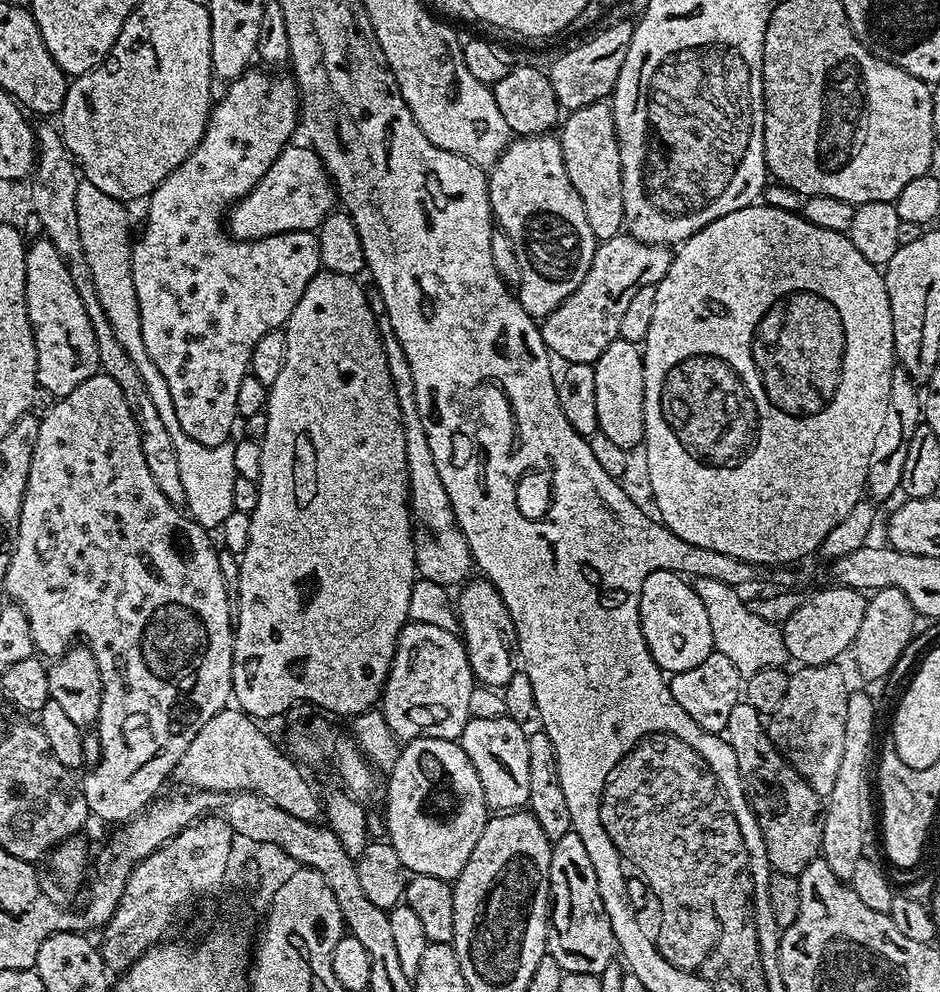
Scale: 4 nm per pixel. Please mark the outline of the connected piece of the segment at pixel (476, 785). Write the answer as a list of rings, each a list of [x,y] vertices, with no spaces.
[[[442,738],[407,741],[386,780],[386,836],[394,850],[398,850],[405,869],[418,876],[455,881],[490,819],[478,770],[474,770],[474,762],[470,762],[466,750],[457,741]]]

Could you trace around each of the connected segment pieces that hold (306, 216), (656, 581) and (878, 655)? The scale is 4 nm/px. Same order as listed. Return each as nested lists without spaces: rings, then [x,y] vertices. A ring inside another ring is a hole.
[[[289,146],[241,200],[231,205],[226,228],[236,240],[261,240],[279,232],[316,232],[338,204],[324,160],[311,146]]]
[[[660,568],[649,573],[646,582],[642,582],[639,618],[642,634],[654,662],[665,674],[694,670],[694,666],[706,662],[714,650],[706,606],[702,606],[702,598],[698,598],[695,587],[684,580],[687,579],[681,573]]]
[[[877,588],[867,597],[866,614],[862,626],[858,626],[856,640],[852,643],[850,656],[856,659],[856,668],[864,680],[880,680],[892,672],[892,667],[904,656],[912,631],[916,628],[918,614],[910,606],[910,598],[897,588]]]

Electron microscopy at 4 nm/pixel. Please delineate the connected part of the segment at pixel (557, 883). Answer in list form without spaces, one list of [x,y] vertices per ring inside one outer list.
[[[574,831],[562,834],[552,844],[550,854],[550,915],[548,917],[547,955],[558,962],[565,973],[581,972],[599,976],[614,962],[618,952],[618,941],[612,929],[612,918],[606,914],[598,890],[598,878],[594,874],[594,862],[582,846],[582,838]]]

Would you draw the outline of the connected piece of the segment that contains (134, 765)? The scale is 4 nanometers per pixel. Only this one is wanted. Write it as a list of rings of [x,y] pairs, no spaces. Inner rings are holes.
[[[103,372],[96,373],[82,382],[81,386],[76,386],[71,394],[68,396],[57,399],[55,404],[46,414],[40,419],[38,426],[38,442],[34,442],[34,454],[30,458],[30,474],[26,478],[26,490],[22,498],[22,510],[20,511],[20,521],[18,522],[18,534],[16,535],[16,545],[12,547],[12,557],[10,558],[10,566],[6,570],[6,578],[2,582],[2,588],[8,591],[7,599],[9,601],[18,603],[26,610],[26,614],[30,618],[30,632],[34,634],[34,642],[36,643],[36,651],[41,657],[55,658],[60,656],[64,651],[73,643],[72,640],[75,636],[81,636],[83,643],[94,654],[94,658],[98,662],[98,674],[102,678],[102,706],[100,707],[100,719],[98,721],[98,735],[102,742],[102,758],[94,765],[91,765],[83,773],[82,787],[84,789],[84,797],[86,798],[86,806],[89,813],[93,817],[96,816],[100,820],[109,820],[112,826],[119,825],[121,822],[127,822],[134,816],[140,815],[153,800],[161,795],[164,783],[167,782],[168,776],[170,777],[176,771],[176,764],[182,758],[182,754],[186,754],[186,746],[190,746],[190,742],[194,742],[194,738],[198,734],[198,730],[202,730],[202,726],[206,726],[206,722],[210,722],[210,718],[214,718],[214,714],[218,714],[224,708],[229,707],[230,701],[233,699],[232,695],[232,637],[234,635],[234,608],[229,604],[226,598],[226,582],[222,578],[222,570],[218,566],[218,558],[220,552],[218,548],[212,545],[209,529],[198,526],[198,522],[194,522],[191,516],[185,514],[177,505],[172,504],[162,490],[158,488],[157,483],[154,482],[153,475],[150,474],[149,467],[146,466],[146,457],[142,454],[142,442],[139,441],[138,426],[132,419],[129,408],[126,406],[126,398],[123,397],[122,390],[119,389],[118,382],[114,378]]]

